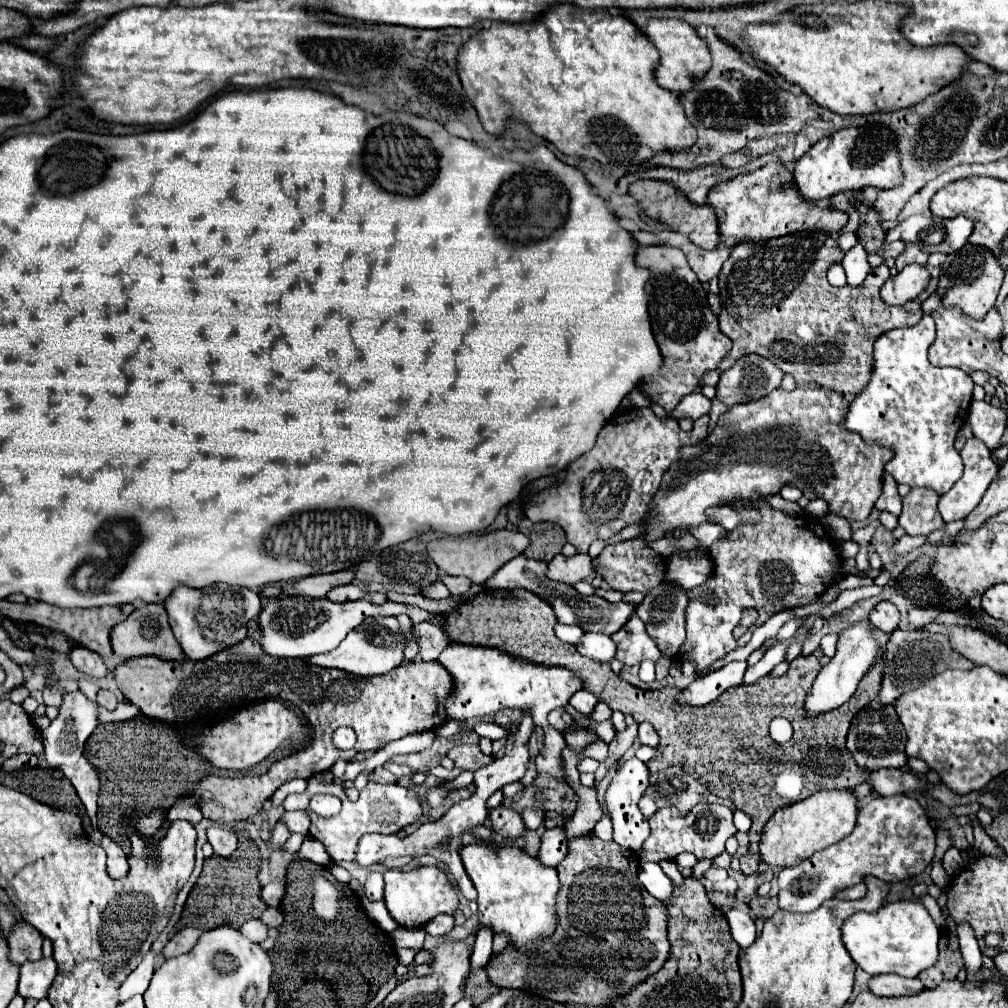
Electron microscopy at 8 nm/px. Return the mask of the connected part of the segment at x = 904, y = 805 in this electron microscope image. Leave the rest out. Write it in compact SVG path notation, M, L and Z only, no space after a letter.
M896 794L896 796L878 796L872 802L868 802L866 806L860 808L858 812L858 824L854 828L854 832L850 836L846 836L844 840L828 846L826 850L820 850L816 854L812 854L810 858L806 858L804 862L784 868L778 874L778 886L780 886L780 898L778 898L778 906L782 910L790 910L790 912L812 912L816 910L824 900L832 898L836 890L848 888L856 882L862 882L864 874L872 874L884 882L902 882L906 878L912 878L916 874L920 874L934 858L934 848L936 848L936 834L934 828L930 826L922 806L904 794Z

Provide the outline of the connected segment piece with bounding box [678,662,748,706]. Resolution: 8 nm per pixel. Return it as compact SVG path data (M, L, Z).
M730 662L724 668L714 670L702 680L696 680L688 688L684 688L684 692L678 696L678 702L692 704L692 706L704 706L716 700L728 688L742 684L746 668L748 668L748 662Z

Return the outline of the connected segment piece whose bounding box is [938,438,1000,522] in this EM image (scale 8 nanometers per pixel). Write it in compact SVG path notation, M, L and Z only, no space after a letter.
M970 438L966 440L964 448L960 450L960 456L964 460L964 474L962 478L956 482L956 486L952 486L950 492L946 492L940 502L938 502L938 512L940 516L946 520L946 522L956 522L956 520L964 520L982 500L986 488L990 486L990 482L998 476L1000 472L1000 466L994 462L990 450L986 448L986 444L978 438Z

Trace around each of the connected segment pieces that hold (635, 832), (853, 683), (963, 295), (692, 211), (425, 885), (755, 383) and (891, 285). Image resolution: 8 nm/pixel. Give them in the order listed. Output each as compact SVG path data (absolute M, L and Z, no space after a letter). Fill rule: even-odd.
M634 756L634 758L626 760L618 768L616 776L612 778L612 782L608 786L608 792L606 792L606 808L608 808L608 814L614 820L614 842L620 844L622 848L638 850L644 844L644 840L648 838L648 820L638 810L638 800L642 798L644 790L648 788L648 780L650 780L648 766Z
M860 618L856 622L852 622L848 628L844 628L840 632L840 640L838 640L838 650L834 654L834 658L830 660L830 664L826 664L818 678L814 680L814 686L812 686L812 692L808 694L806 698L806 712L810 716L816 716L820 712L828 712L832 708L838 708L842 706L844 702L848 702L848 698L856 692L860 680L864 678L864 674L872 668L876 656L882 652L880 644L876 642L874 638L874 626L868 618Z
M966 244L966 248L960 248L960 252L948 254L946 262L942 264L940 272L940 284L938 292L942 294L942 302L948 306L960 306L964 314L972 318L984 318L986 312L994 306L998 290L1004 280L1004 268L1000 266L998 258L992 256L992 252L978 244Z
M636 180L630 184L630 194L640 202L642 210L660 222L666 222L672 230L684 232L694 244L698 244L704 250L714 250L720 244L720 230L718 230L718 218L714 208L708 204L694 204L690 202L674 184L662 182L662 180Z
M424 866L424 868L414 868L410 872L400 872L400 870L388 870L384 874L384 902L392 918L404 926L404 928L422 928L426 926L434 916L438 914L454 914L458 908L458 894L450 886L446 874L438 870L436 866Z
M746 354L732 368L722 372L716 386L718 398L726 406L752 402L780 386L784 372L768 358L758 354Z
M910 264L900 270L894 278L888 278L880 294L886 304L904 304L918 298L930 282L930 272L922 264Z

